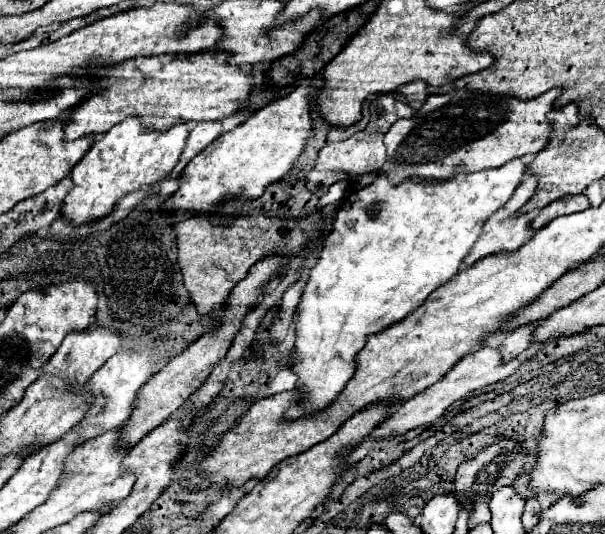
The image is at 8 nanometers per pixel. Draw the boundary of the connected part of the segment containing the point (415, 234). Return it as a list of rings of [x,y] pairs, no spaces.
[[[512,159],[498,169],[456,175],[456,179],[436,185],[410,179],[400,183],[400,187],[392,187],[384,175],[378,175],[374,183],[344,199],[334,219],[334,229],[328,235],[318,263],[308,273],[298,303],[296,341],[288,355],[290,367],[298,375],[298,401],[286,411],[286,419],[300,419],[302,415],[314,415],[330,407],[354,377],[356,355],[366,345],[366,337],[402,321],[408,313],[424,305],[434,289],[448,283],[458,273],[462,259],[480,237],[486,219],[506,205],[524,175],[526,165],[522,159]]]

